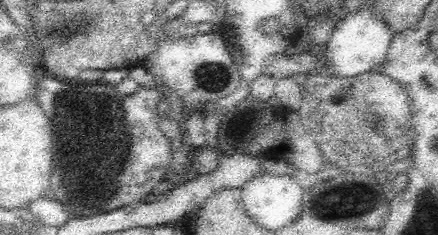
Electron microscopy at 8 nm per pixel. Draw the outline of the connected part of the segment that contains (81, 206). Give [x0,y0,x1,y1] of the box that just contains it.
[32,79,173,218]

